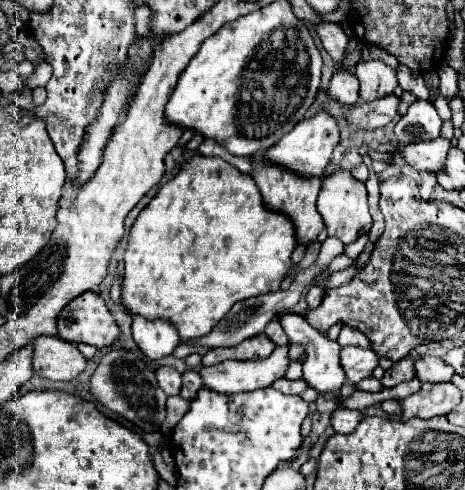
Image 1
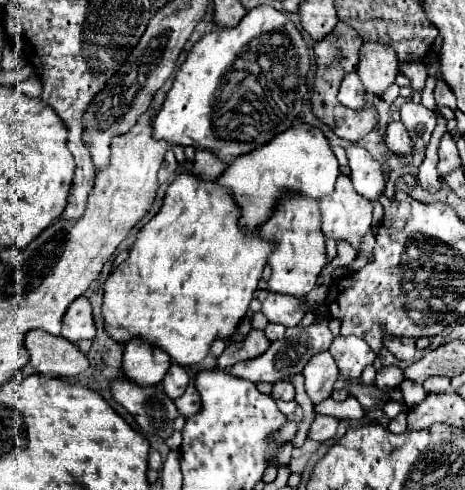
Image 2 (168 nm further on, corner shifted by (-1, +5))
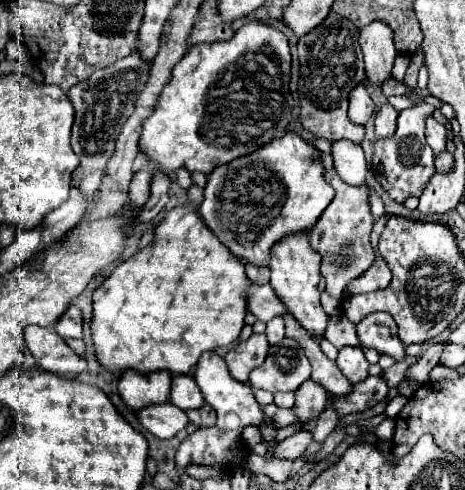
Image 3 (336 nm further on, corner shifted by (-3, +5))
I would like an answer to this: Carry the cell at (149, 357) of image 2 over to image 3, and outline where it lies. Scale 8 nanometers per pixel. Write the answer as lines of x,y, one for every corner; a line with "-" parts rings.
128,371
120,377
118,393
134,413
150,407
150,403
166,403
170,395
170,373
154,371
152,375
140,375

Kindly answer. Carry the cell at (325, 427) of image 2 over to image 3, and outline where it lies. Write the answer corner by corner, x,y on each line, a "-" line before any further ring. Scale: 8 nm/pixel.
300,431
294,433
292,437
286,437
282,441
278,441
272,449
272,455
276,459
298,459
302,457
304,449
312,443
312,433
310,431

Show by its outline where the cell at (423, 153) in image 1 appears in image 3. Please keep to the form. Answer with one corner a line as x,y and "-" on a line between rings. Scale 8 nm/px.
384,103
376,111
376,117
374,119
376,119
376,137
390,137
396,131
398,111
390,103

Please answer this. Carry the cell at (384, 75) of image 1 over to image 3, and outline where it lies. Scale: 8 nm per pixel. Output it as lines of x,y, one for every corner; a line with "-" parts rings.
384,21
368,23
360,29
360,47
366,63
366,79
380,85
390,77
396,59
392,29

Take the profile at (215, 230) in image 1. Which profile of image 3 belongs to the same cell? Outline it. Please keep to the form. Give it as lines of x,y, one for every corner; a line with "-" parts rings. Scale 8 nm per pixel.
186,205
182,207
176,207
172,211
166,213
166,217
162,219
162,223
156,227
156,235
152,239
152,243
138,251
136,255
132,255
130,259
126,259
124,263
120,263
112,275
94,291
94,297
92,297
92,321
90,321
90,331
92,331
92,343
94,343
94,353
96,353
96,359
98,363
108,369
110,373
124,373
128,369
134,369
136,373
142,373
142,375
148,375
148,373
154,373
154,371
170,371
172,375
186,375
192,371
192,367
198,363
198,357
204,353
204,351
214,351
216,347
222,347
222,345
230,345
234,343
238,337
240,337
240,331
244,327
244,315
246,315
246,287
252,285
248,279
246,279
246,273
244,273
244,265
240,263
240,259
236,259
214,235
212,231
208,231
208,227
202,223
202,219
198,217
198,213
194,213
196,209
186,209

